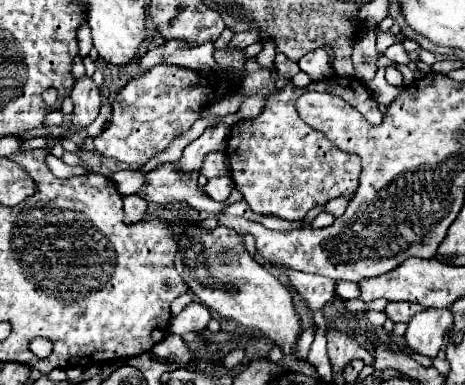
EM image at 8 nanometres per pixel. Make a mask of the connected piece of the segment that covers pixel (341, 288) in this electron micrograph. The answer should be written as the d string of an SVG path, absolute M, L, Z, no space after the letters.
M336 281L336 291L340 299L354 299L360 295L360 287L352 281Z

